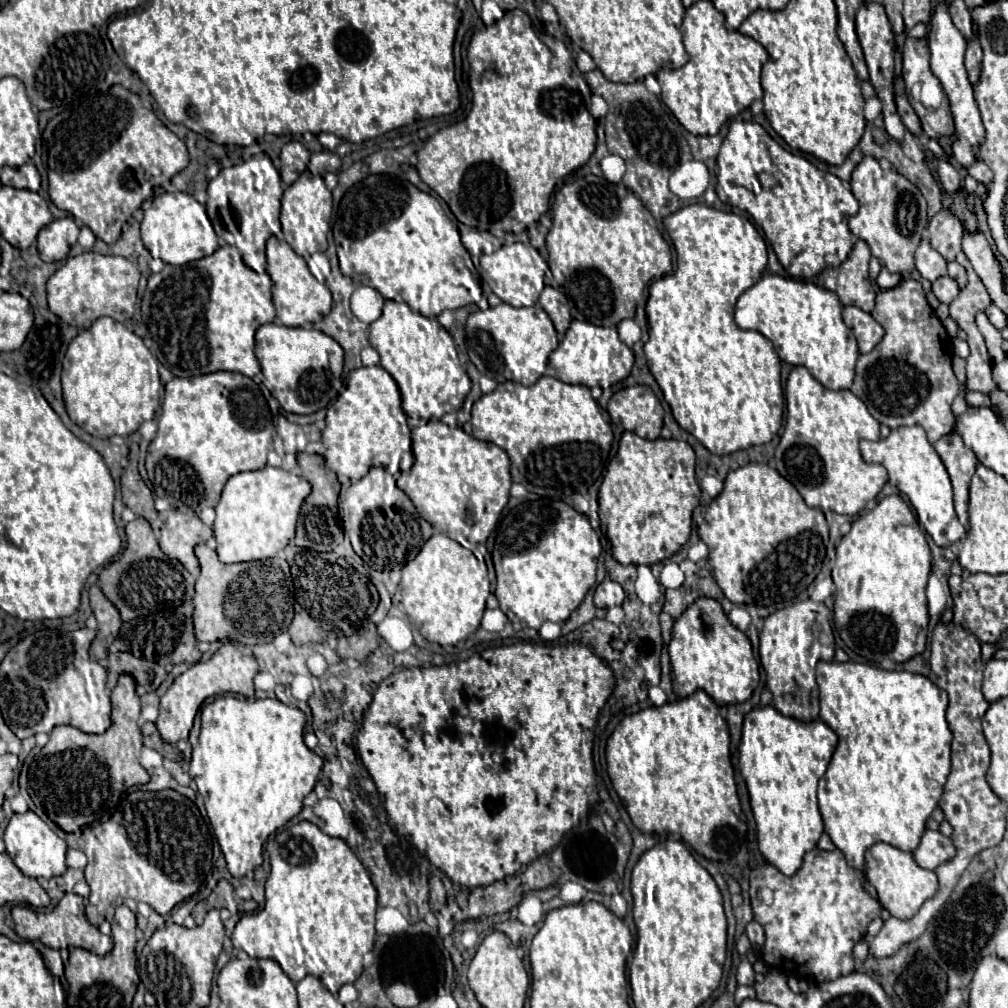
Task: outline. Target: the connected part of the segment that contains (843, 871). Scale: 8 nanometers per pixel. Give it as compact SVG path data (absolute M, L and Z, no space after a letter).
M812 848L804 856L804 864L794 876L784 876L776 866L762 864L750 872L750 900L754 920L764 928L766 944L762 948L762 960L780 970L782 974L804 976L812 982L828 982L854 972L854 946L866 936L868 924L880 916L880 904L864 890L864 872L850 868L844 854L836 850Z

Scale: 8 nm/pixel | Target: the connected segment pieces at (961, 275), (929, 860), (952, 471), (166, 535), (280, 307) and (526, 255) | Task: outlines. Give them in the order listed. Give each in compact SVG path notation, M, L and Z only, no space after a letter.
M956 260L948 262L948 276L952 276L960 284L960 288L964 288L964 284L966 284L966 270Z
M926 830L922 834L918 848L912 852L912 856L918 866L928 868L928 870L936 870L938 864L952 858L952 852L954 852L954 848L952 848L950 838L942 836L938 830Z
M950 432L946 436L942 436L936 444L934 444L936 452L940 454L952 486L954 486L954 506L956 506L956 514L958 520L968 528L968 486L970 486L970 478L974 476L976 470L976 454L972 450L968 450L962 442L962 438L958 436L958 432Z
M178 512L162 514L164 528L160 536L160 548L168 558L178 560L194 578L200 574L194 546L206 542L212 536L212 528L202 524L196 516L184 516Z
M270 236L266 242L266 256L268 256L268 268L266 272L272 278L272 296L276 306L278 322L284 326L304 326L306 322L320 322L324 316L328 316L332 308L332 294L326 288L325 280L316 279L308 270L302 256L298 256L288 242L278 240L276 236Z
M522 242L502 246L490 256L480 256L480 268L484 268L484 276L492 288L492 292L506 304L512 306L532 306L536 304L542 288L544 288L544 262L540 258L532 258L532 250Z

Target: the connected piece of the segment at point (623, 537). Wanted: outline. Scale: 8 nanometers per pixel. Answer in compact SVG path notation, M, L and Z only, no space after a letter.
M624 432L620 448L610 460L606 476L598 492L599 517L606 526L606 534L612 544L612 556L620 564L658 564L664 558L676 554L690 538L694 508L700 504L700 486L694 476L696 456L684 440L646 440L634 432Z

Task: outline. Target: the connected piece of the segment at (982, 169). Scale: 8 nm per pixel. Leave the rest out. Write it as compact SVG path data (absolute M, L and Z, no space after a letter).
M970 166L968 168L968 174L974 178L974 180L978 180L978 182L982 182L982 184L990 184L990 180L992 180L992 170L988 168L988 166Z

